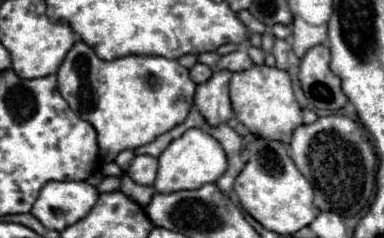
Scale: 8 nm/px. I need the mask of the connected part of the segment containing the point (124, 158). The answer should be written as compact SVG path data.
M83 41L71 47L59 67L57 87L61 97L69 103L69 107L73 107L73 113L95 127L103 161L109 163L115 159L123 171L135 157L133 151L123 149L147 145L175 125L183 123L189 115L197 89L189 77L189 71L181 67L179 61L149 55L127 55L121 59L103 61Z

